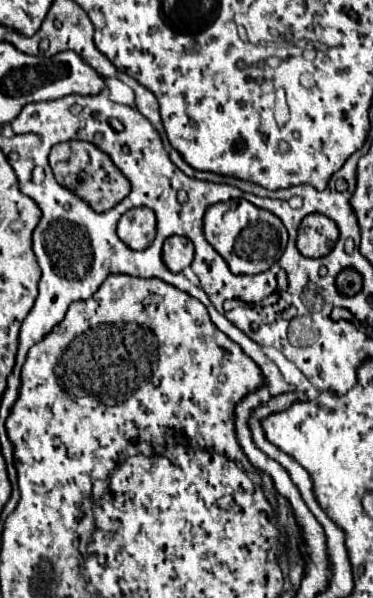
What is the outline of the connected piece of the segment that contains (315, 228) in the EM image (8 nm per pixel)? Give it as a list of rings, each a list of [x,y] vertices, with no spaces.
[[[321,213],[307,215],[299,225],[297,249],[305,257],[323,257],[327,255],[339,239],[339,229],[335,221]]]

